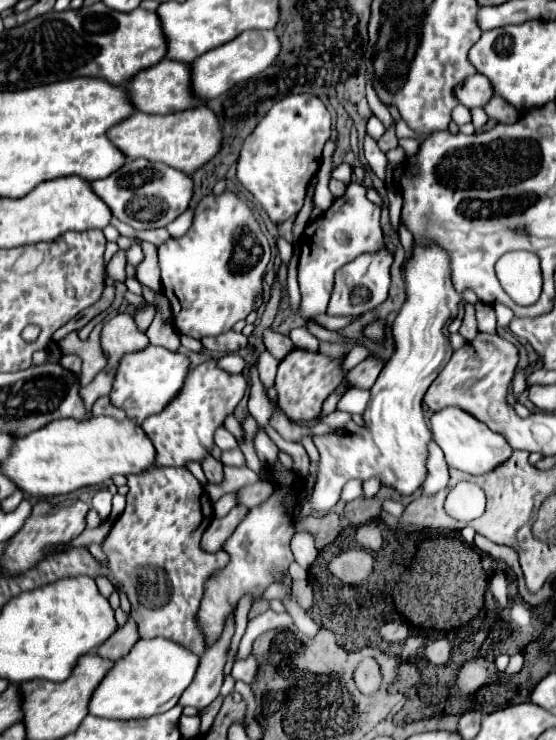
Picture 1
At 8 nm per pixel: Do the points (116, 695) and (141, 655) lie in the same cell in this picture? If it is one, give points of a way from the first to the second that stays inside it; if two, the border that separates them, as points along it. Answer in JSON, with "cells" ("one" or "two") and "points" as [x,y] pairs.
{"cells":"one","points":[[128,672]]}

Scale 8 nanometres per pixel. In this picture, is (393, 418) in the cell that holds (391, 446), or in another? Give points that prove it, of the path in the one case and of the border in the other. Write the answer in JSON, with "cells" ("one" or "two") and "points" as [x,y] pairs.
{"cells":"one","points":[[389,432]]}

